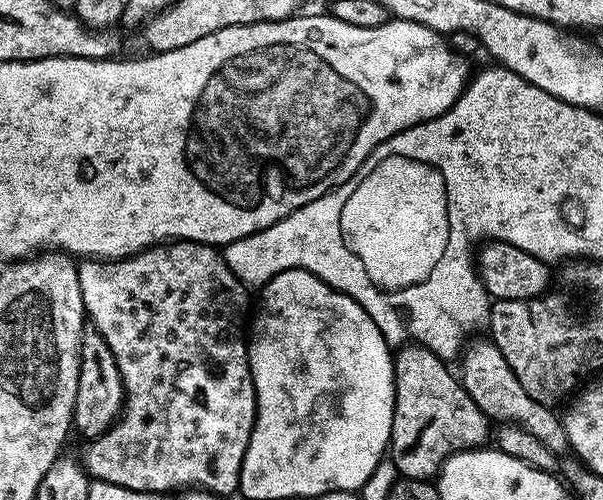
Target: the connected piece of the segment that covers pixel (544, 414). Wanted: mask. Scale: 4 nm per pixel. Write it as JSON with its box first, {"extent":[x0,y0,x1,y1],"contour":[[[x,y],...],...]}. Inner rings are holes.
{"extent":[460,341,570,455],"contour":[[[471,341],[460,358],[460,363],[462,362],[460,381],[468,396],[472,396],[472,400],[476,400],[476,404],[486,413],[486,417],[495,423],[524,428],[524,432],[532,432],[532,436],[536,436],[540,444],[552,448],[554,454],[565,455],[564,452],[570,450],[570,441],[564,432],[559,411],[545,406],[540,400],[532,400],[532,396],[524,392],[520,380],[516,380],[516,372],[508,368],[508,360],[504,360],[500,348],[496,348],[493,341],[485,341]]]}

